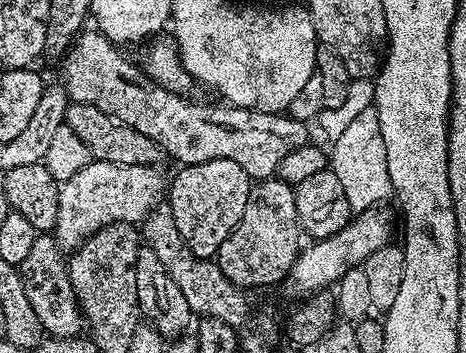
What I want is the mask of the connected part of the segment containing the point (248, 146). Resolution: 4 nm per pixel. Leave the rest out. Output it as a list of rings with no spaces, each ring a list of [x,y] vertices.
[[[97,28],[78,34],[66,50],[62,69],[66,72],[64,88],[71,102],[91,105],[104,111],[115,122],[148,135],[161,147],[167,158],[175,157],[179,166],[208,163],[212,159],[232,159],[240,163],[252,179],[270,179],[278,172],[284,157],[311,140],[307,122],[277,113],[255,109],[237,109],[235,105],[205,105],[189,96],[173,94],[158,86],[125,57],[113,41]]]

